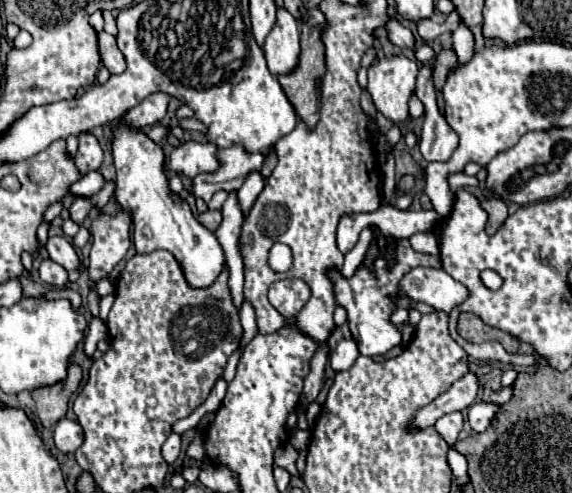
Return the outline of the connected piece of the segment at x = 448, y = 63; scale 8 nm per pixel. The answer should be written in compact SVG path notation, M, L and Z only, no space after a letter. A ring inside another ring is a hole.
M453 49L449 51L441 51L435 59L435 73L433 73L433 81L435 81L435 89L437 89L437 105L439 111L444 114L445 101L442 94L442 89L447 81L447 75L449 71L457 65L457 55Z

